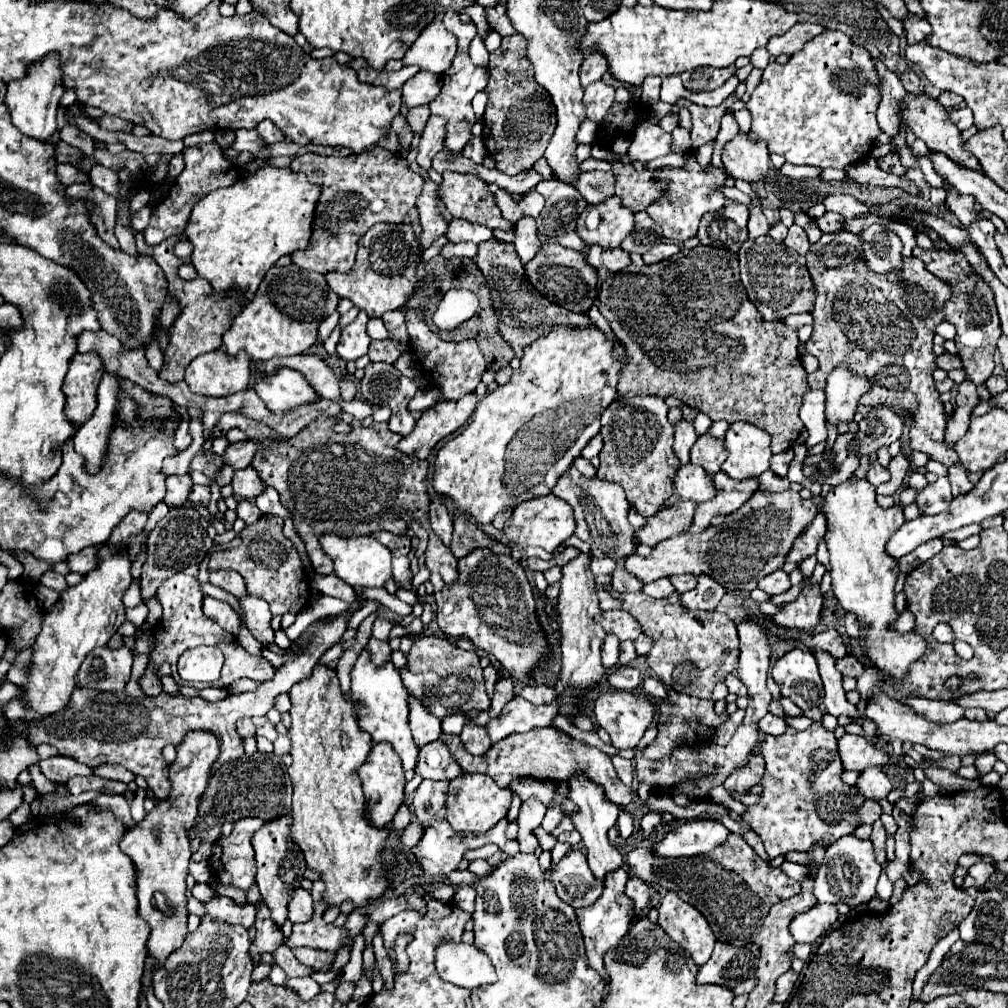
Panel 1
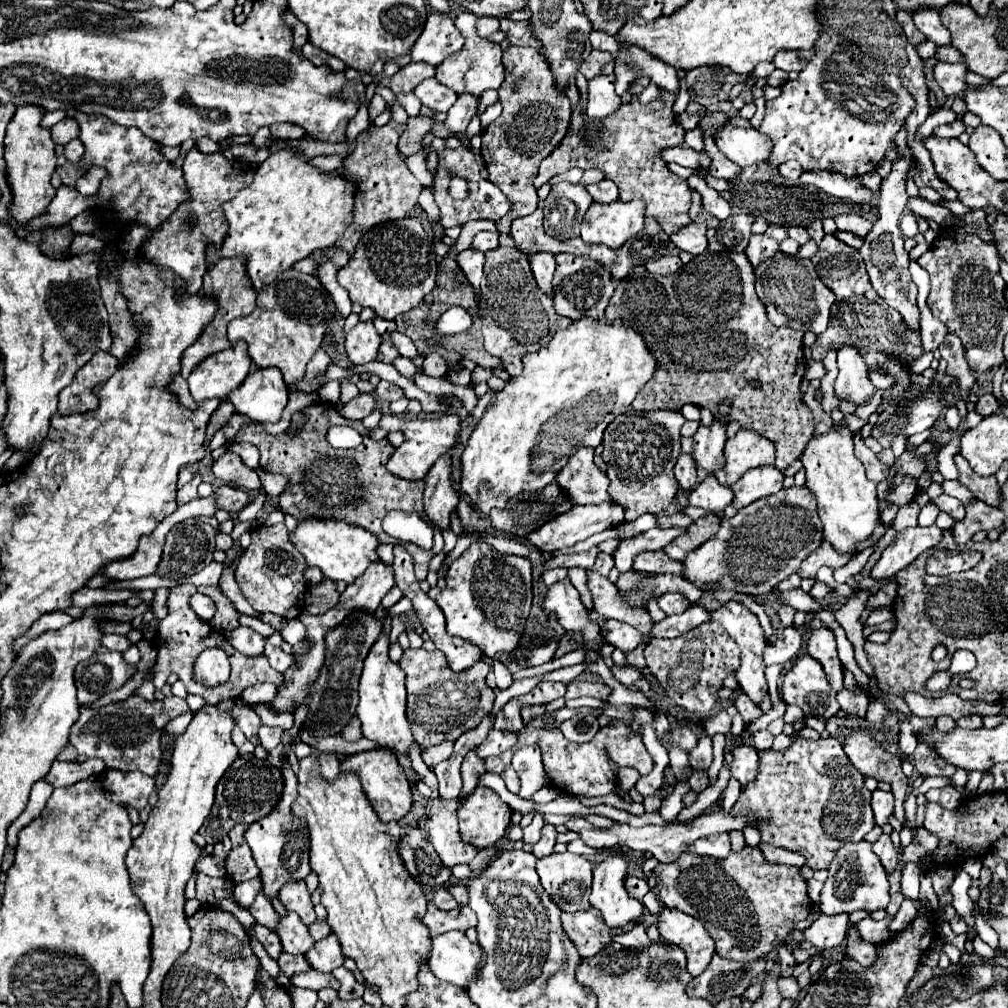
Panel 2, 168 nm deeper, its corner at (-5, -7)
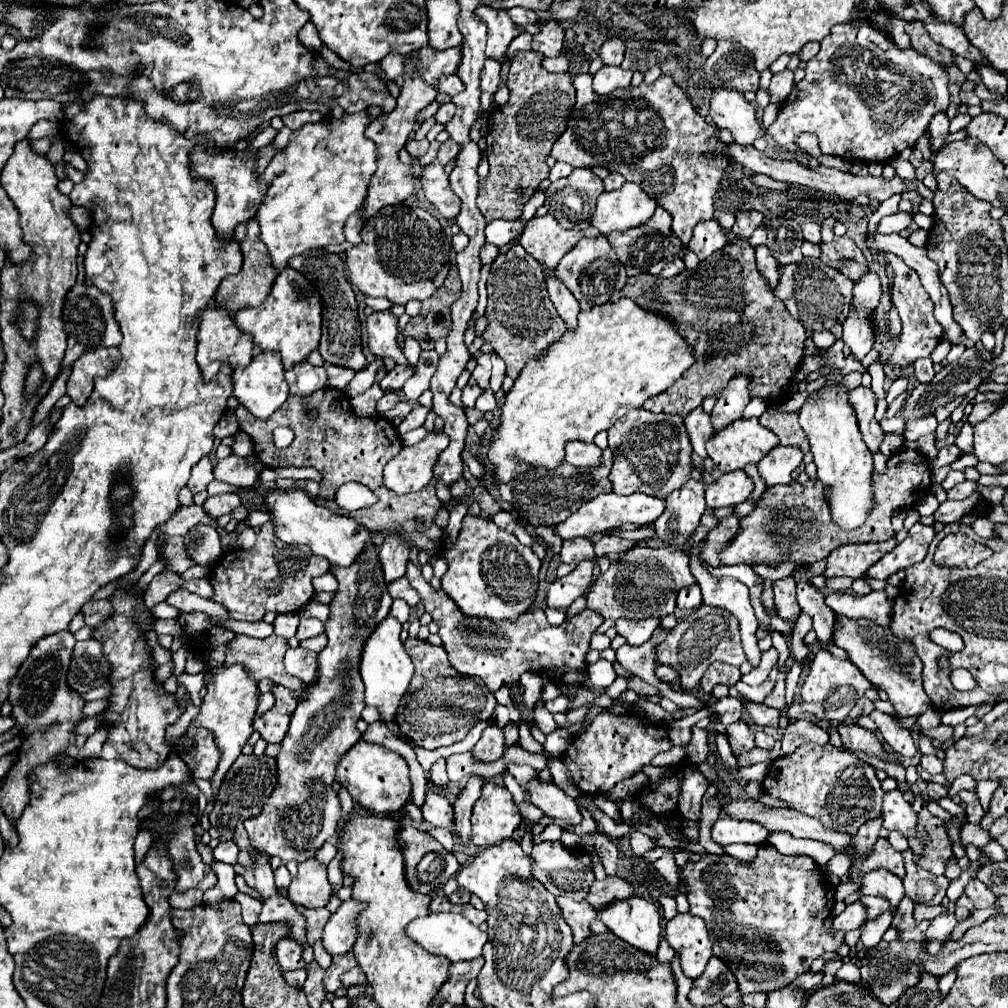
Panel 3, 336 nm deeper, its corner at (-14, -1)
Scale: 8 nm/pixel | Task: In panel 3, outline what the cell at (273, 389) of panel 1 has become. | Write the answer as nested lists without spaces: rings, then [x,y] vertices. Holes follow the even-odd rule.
[[[260,351],[258,355],[252,357],[248,367],[236,367],[232,379],[234,379],[232,395],[238,397],[240,405],[244,405],[258,419],[268,419],[276,409],[282,407],[282,403],[290,395],[288,385],[284,381],[284,367],[280,361],[280,353],[276,351]]]

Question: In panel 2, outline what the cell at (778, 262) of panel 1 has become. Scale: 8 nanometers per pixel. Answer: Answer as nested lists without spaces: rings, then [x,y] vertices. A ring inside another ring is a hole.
[[[777,251],[771,259],[755,267],[755,277],[757,277],[755,281],[757,297],[767,307],[767,317],[771,323],[775,323],[777,327],[785,327],[791,321],[791,327],[801,331],[811,329],[817,335],[827,329],[829,311],[831,305],[835,303],[835,295],[831,293],[831,289],[823,285],[823,281],[815,273],[811,259],[801,259],[797,255]]]

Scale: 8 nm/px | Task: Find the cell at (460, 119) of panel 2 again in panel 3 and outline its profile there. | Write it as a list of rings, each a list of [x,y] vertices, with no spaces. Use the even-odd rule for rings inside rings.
[[[486,59],[486,65],[482,69],[482,89],[496,93],[498,83],[500,83],[500,61],[498,59]]]

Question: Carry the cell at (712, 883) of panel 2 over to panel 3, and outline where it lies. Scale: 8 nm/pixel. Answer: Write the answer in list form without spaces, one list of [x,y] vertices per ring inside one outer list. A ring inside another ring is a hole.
[[[764,845],[758,847],[758,857],[750,863],[740,863],[738,859],[730,857],[730,855],[706,855],[696,863],[686,863],[680,871],[684,871],[684,879],[688,879],[688,883],[692,883],[692,895],[688,895],[690,901],[690,913],[696,917],[702,917],[706,921],[706,927],[710,931],[710,941],[712,941],[712,953],[722,959],[724,963],[728,963],[728,969],[736,975],[738,981],[738,991],[740,993],[754,993],[754,991],[762,991],[762,993],[770,993],[774,989],[782,989],[786,985],[790,985],[798,975],[808,973],[810,965],[816,957],[822,957],[824,953],[834,953],[838,947],[845,941],[845,935],[830,935],[824,929],[824,921],[828,919],[832,907],[834,907],[834,885],[830,883],[830,879],[826,877],[826,873],[822,871],[822,867],[810,859],[810,857],[788,857],[778,853],[772,845]]]

